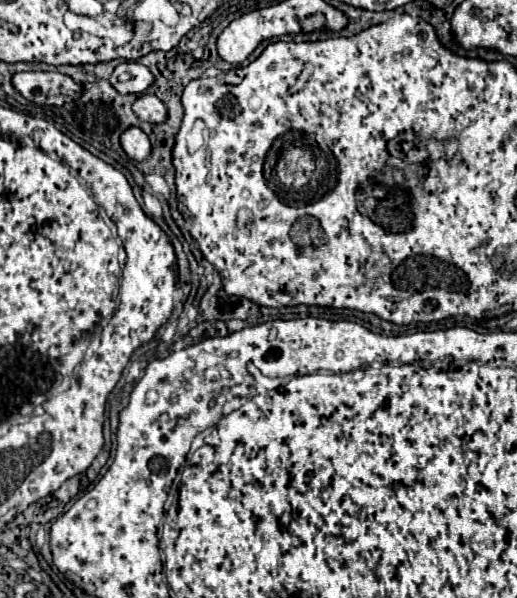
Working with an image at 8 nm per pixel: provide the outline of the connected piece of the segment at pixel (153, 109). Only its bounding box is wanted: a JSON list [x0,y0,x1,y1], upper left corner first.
[132,93,168,125]

